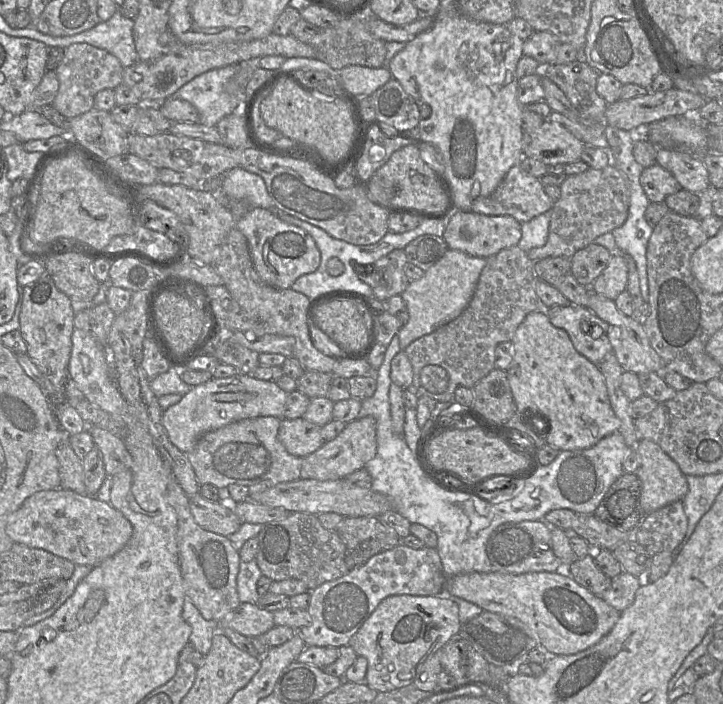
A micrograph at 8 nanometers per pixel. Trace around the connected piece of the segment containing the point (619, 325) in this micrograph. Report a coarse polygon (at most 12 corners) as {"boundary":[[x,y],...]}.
{"boundary":[[591,291],[586,307],[609,324],[624,372],[665,371],[642,322]]}

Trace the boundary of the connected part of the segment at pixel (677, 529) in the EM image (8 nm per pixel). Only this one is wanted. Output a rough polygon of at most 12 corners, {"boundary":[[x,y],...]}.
{"boundary":[[683,501],[645,516],[636,542],[651,555],[671,552],[685,537]]}

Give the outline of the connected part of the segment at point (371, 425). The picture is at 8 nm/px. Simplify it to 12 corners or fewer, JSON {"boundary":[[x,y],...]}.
{"boundary":[[372,416],[303,458],[300,478],[345,479],[376,455]]}

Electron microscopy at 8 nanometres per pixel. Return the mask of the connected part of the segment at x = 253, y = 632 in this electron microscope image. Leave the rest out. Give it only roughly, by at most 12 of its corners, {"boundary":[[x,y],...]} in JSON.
{"boundary":[[240,602],[218,626],[255,638],[275,626],[273,612]]}

